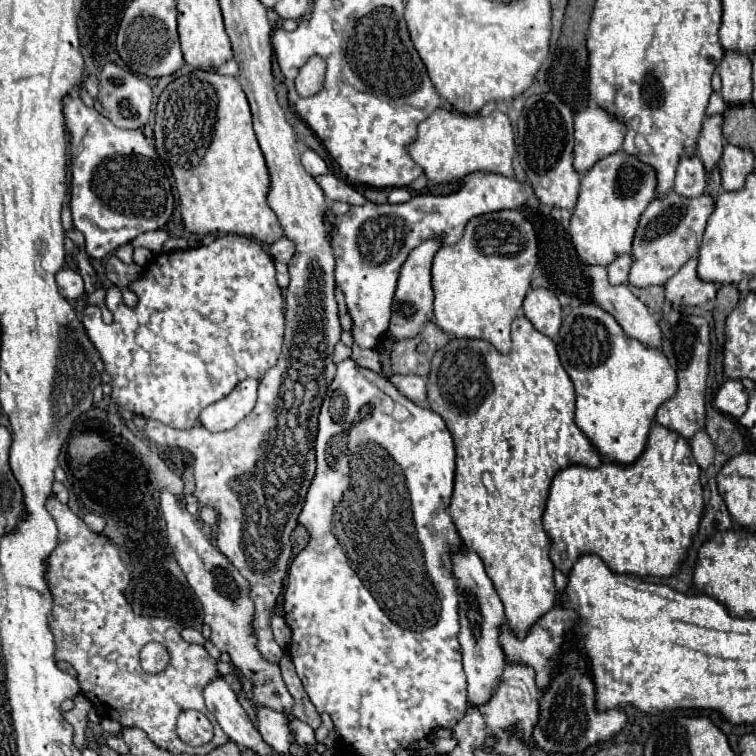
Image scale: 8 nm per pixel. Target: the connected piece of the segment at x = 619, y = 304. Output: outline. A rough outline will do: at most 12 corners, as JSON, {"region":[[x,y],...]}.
{"region":[[588,266],[592,296],[630,338],[662,346],[660,326],[626,284]]}

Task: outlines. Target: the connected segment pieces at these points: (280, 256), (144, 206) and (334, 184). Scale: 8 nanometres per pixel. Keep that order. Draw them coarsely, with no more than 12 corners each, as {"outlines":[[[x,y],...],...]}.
{"outlines":[[[288,238],[270,244],[270,258],[288,264],[296,246]],[[76,94],[72,224],[100,260],[172,216],[142,130]],[[334,174],[316,176],[328,200],[364,204],[366,198]]]}

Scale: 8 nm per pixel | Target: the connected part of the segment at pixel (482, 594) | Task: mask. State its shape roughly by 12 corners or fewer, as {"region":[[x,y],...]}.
{"region":[[454,554],[468,706],[484,706],[506,656],[504,606],[482,560]]}

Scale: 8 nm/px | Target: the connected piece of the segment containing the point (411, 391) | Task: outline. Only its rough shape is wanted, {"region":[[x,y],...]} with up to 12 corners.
{"region":[[386,376],[414,404],[426,402],[426,382],[420,376]]}

